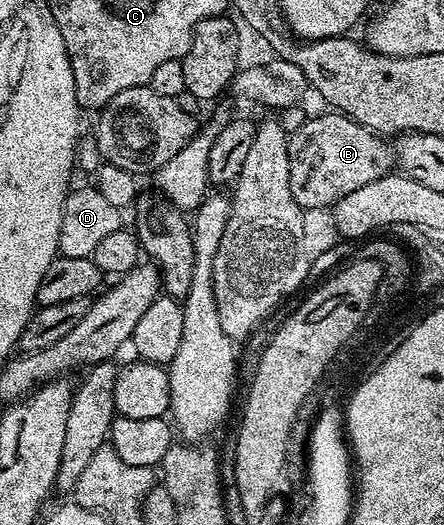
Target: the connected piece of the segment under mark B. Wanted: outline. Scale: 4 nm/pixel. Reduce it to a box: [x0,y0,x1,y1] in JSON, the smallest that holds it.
[287,112,393,211]

